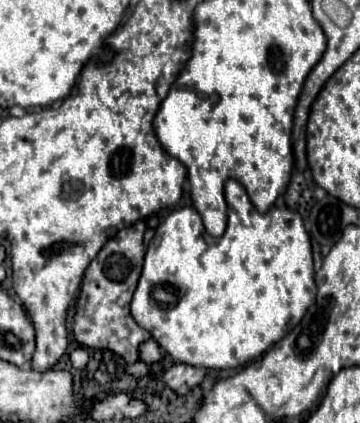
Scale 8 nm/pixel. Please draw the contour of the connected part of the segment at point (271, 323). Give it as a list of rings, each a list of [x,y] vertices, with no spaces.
[[[235,180],[225,182],[225,198],[229,224],[227,232],[219,238],[207,236],[193,208],[179,208],[167,216],[149,242],[139,286],[131,302],[135,322],[151,332],[173,360],[211,370],[237,368],[261,356],[301,322],[317,294],[311,240],[299,212],[287,206],[271,206],[269,212],[261,214],[251,204],[245,188]]]

